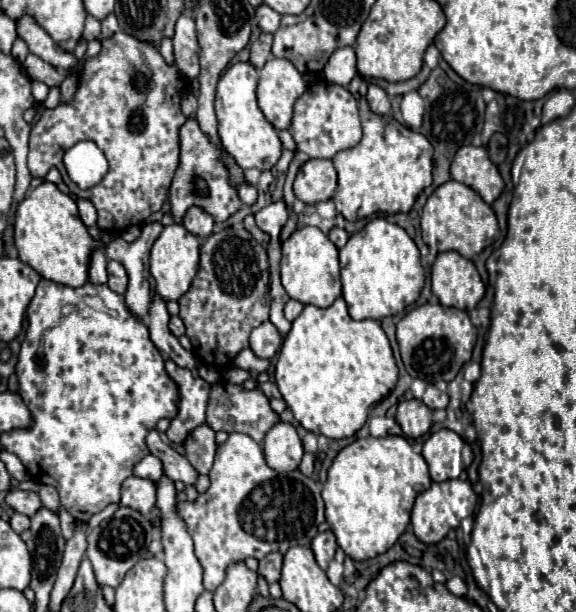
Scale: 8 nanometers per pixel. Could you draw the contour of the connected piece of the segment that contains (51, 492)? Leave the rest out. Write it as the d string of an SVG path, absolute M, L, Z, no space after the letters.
M40 486L38 496L40 496L40 500L42 500L42 504L44 504L46 508L58 510L60 502L58 502L58 492L56 492L56 488L52 488L52 486Z

